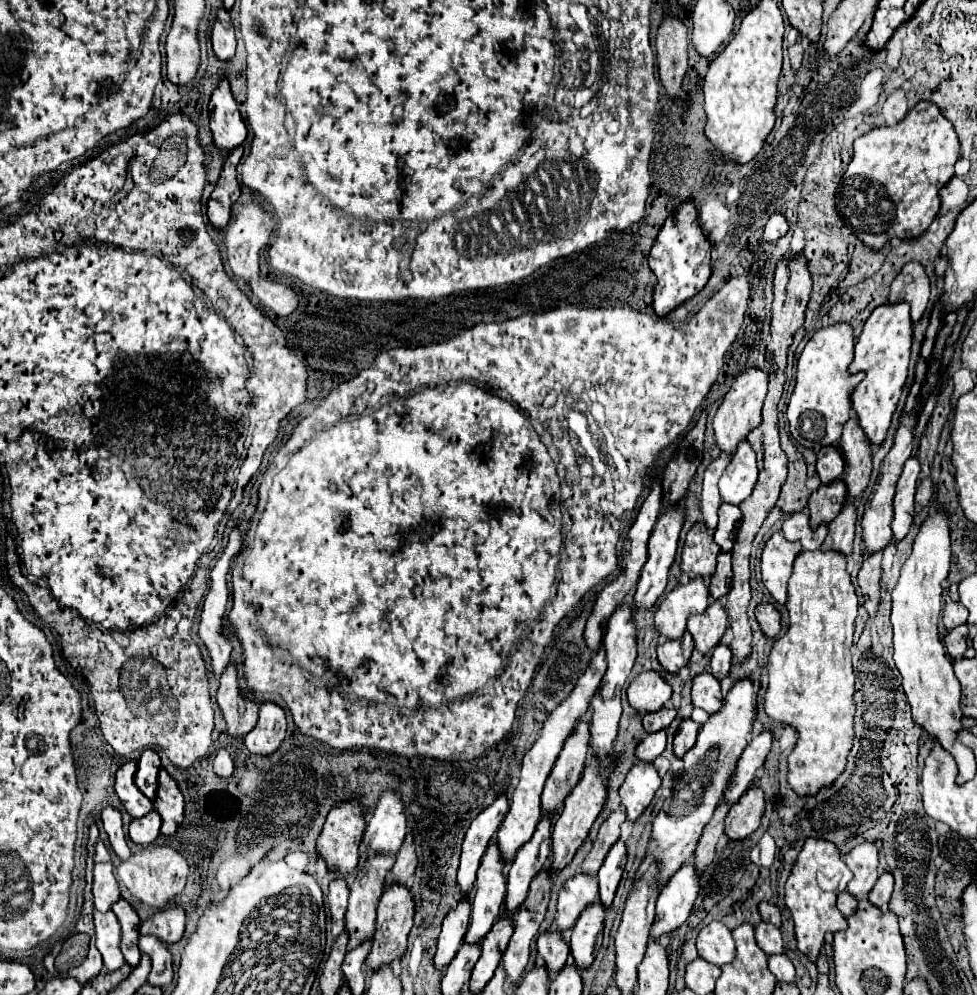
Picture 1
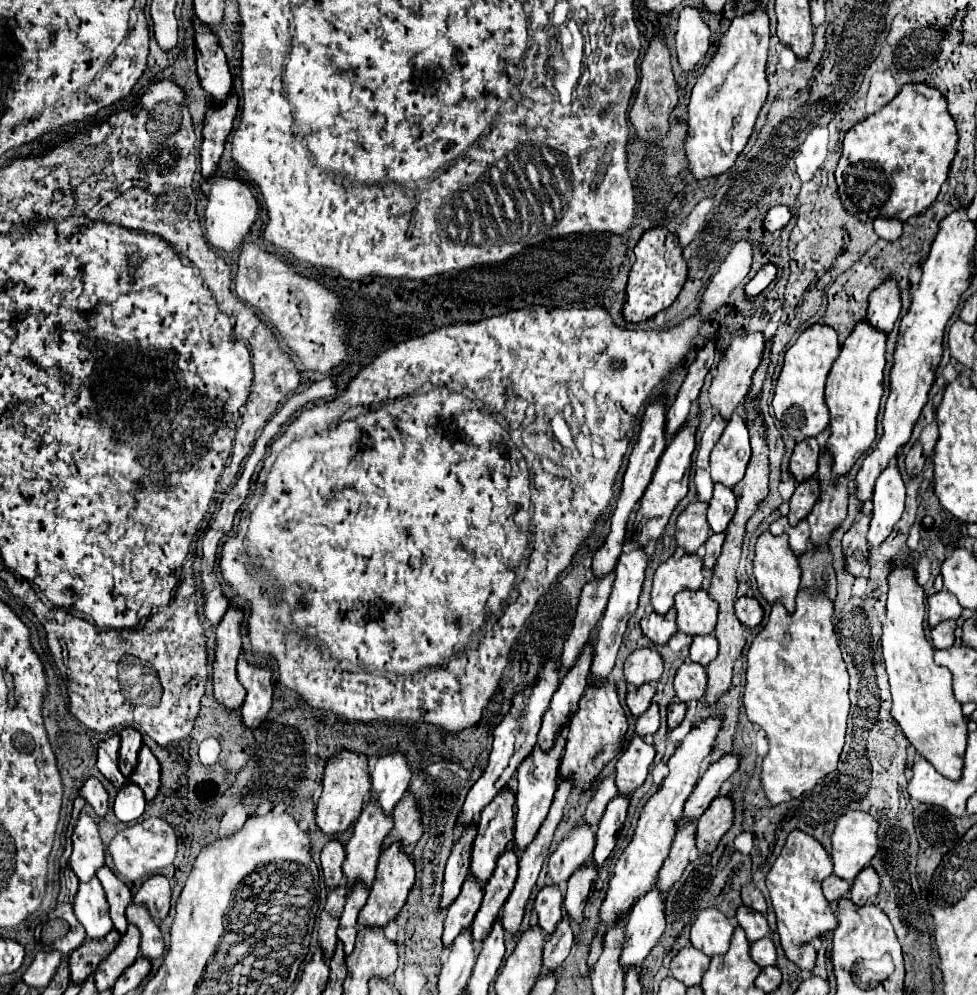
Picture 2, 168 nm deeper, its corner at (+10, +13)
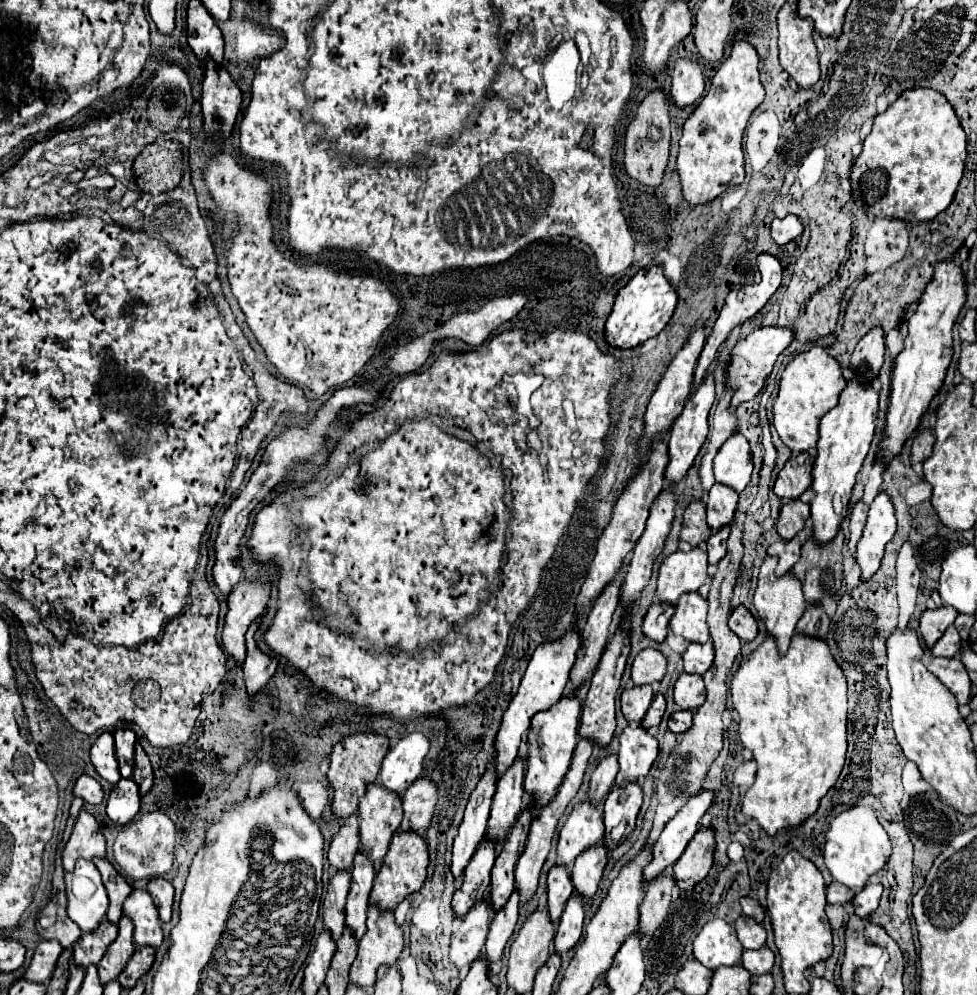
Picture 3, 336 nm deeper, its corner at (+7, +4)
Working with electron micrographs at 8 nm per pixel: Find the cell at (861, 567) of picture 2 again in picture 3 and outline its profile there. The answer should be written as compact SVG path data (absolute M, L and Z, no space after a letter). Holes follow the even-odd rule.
M858 501L850 513L850 539L848 539L848 549L852 555L856 555L856 545L862 537L864 525L866 525L866 517L868 517L868 505Z

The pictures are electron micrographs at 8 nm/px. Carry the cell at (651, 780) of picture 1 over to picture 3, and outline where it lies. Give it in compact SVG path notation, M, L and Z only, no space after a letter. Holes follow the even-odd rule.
M626 727L620 735L620 771L616 777L618 785L638 783L644 779L658 757L658 741L648 735L642 727Z

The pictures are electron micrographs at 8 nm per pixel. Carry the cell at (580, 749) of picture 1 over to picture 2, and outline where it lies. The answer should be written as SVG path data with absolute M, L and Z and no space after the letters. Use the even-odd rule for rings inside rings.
M587 642L581 650L577 662L567 670L567 674L561 678L561 684L551 698L549 710L543 716L543 724L537 736L537 742L543 750L551 748L555 742L555 736L565 730L569 724L569 718L579 708L579 700L583 696L585 686L589 684L591 674L591 660L593 660L593 642Z

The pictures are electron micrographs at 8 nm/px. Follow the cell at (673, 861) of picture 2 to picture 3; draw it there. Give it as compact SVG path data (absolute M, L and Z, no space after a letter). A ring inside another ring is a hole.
M668 867L660 877L652 879L646 891L646 897L640 905L640 929L642 933L656 931L658 925L668 915L668 907L674 899L674 893L678 891L672 867Z

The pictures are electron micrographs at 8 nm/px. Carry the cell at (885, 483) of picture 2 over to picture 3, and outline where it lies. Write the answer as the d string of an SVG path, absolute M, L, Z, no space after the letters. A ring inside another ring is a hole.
M880 493L868 511L868 521L862 533L862 539L858 541L856 561L862 567L862 579L870 579L882 561L886 543L896 533L896 509L890 501L890 495Z

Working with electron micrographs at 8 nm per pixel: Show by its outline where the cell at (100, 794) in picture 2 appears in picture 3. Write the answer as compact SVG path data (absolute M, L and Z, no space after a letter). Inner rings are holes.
M82 775L82 777L76 781L76 785L74 785L74 797L80 797L80 799L84 799L86 803L90 803L90 805L96 807L96 805L102 803L104 791L102 791L100 783L98 783L94 777Z

